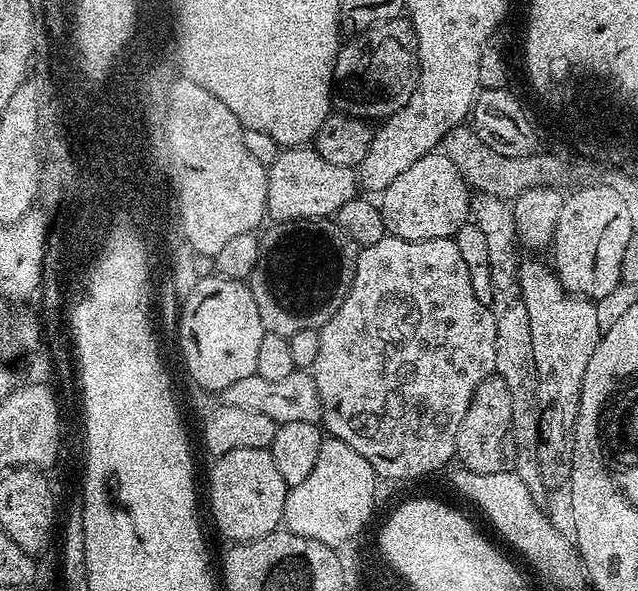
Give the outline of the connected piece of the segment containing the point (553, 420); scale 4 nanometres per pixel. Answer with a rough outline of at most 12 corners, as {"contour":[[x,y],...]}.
{"contour":[[541,262],[517,279],[531,320],[537,459],[571,476],[583,372],[603,322]]}

